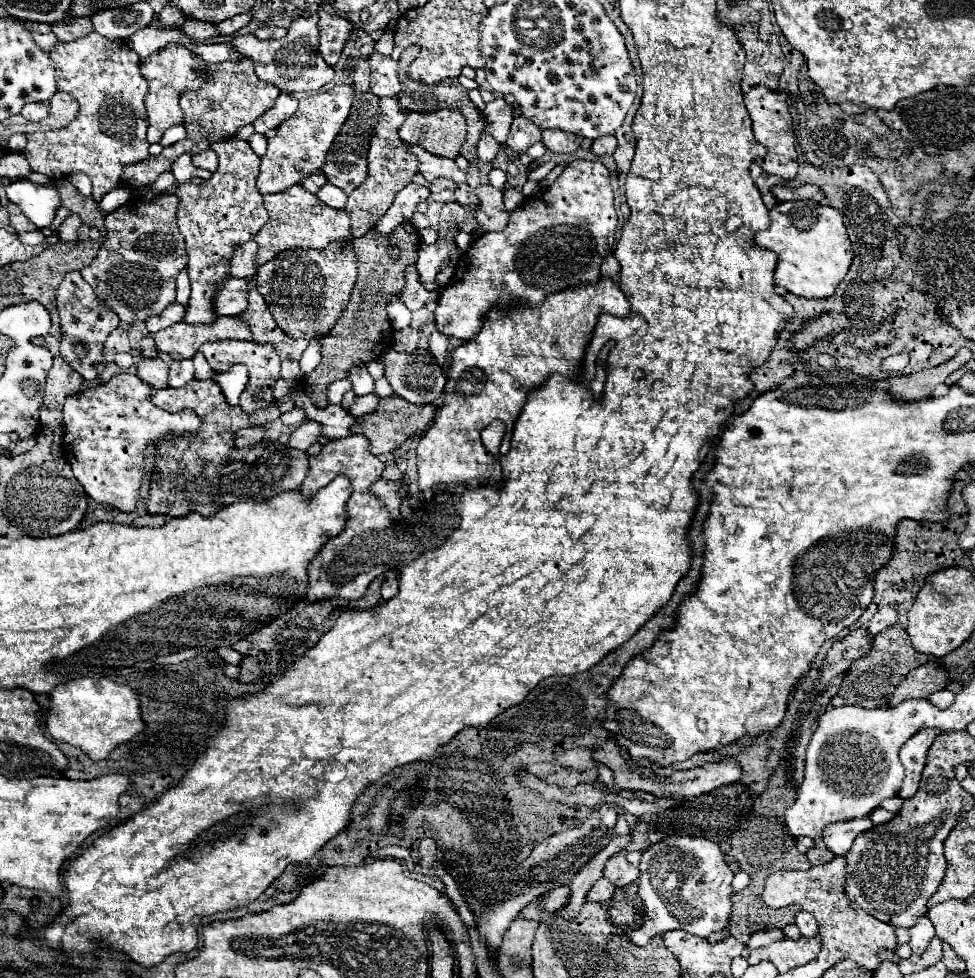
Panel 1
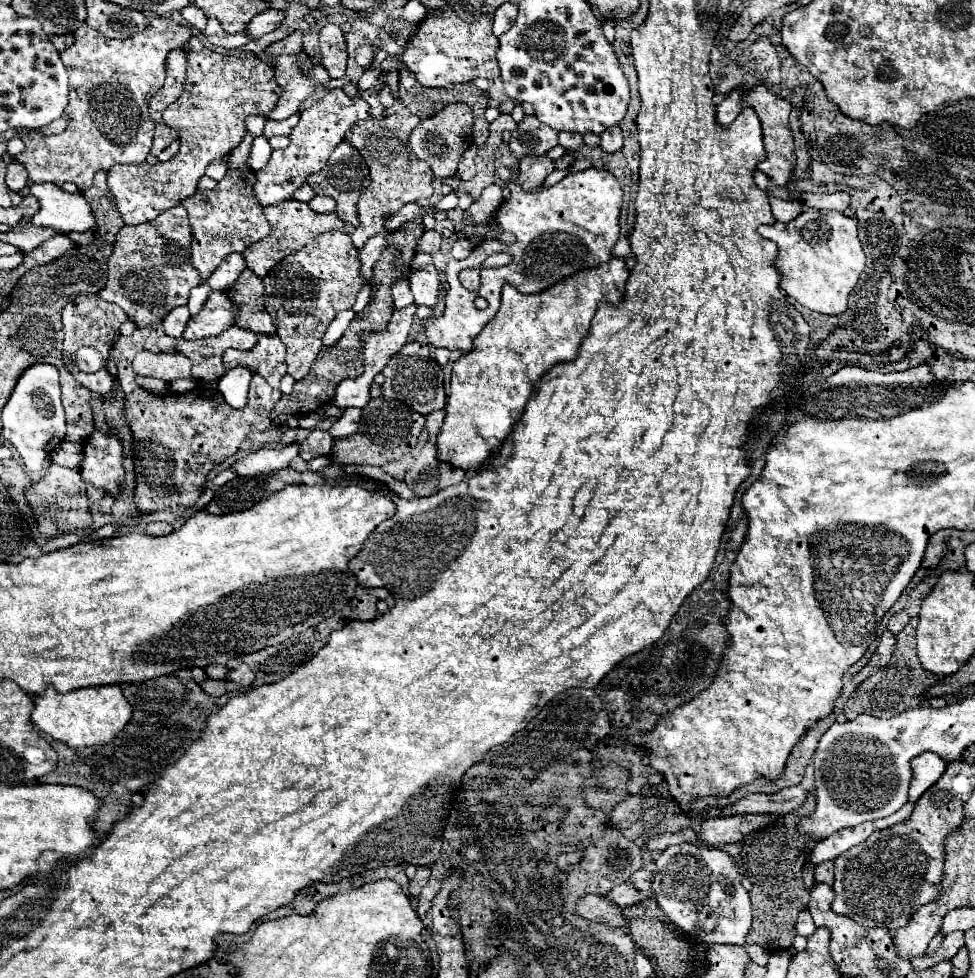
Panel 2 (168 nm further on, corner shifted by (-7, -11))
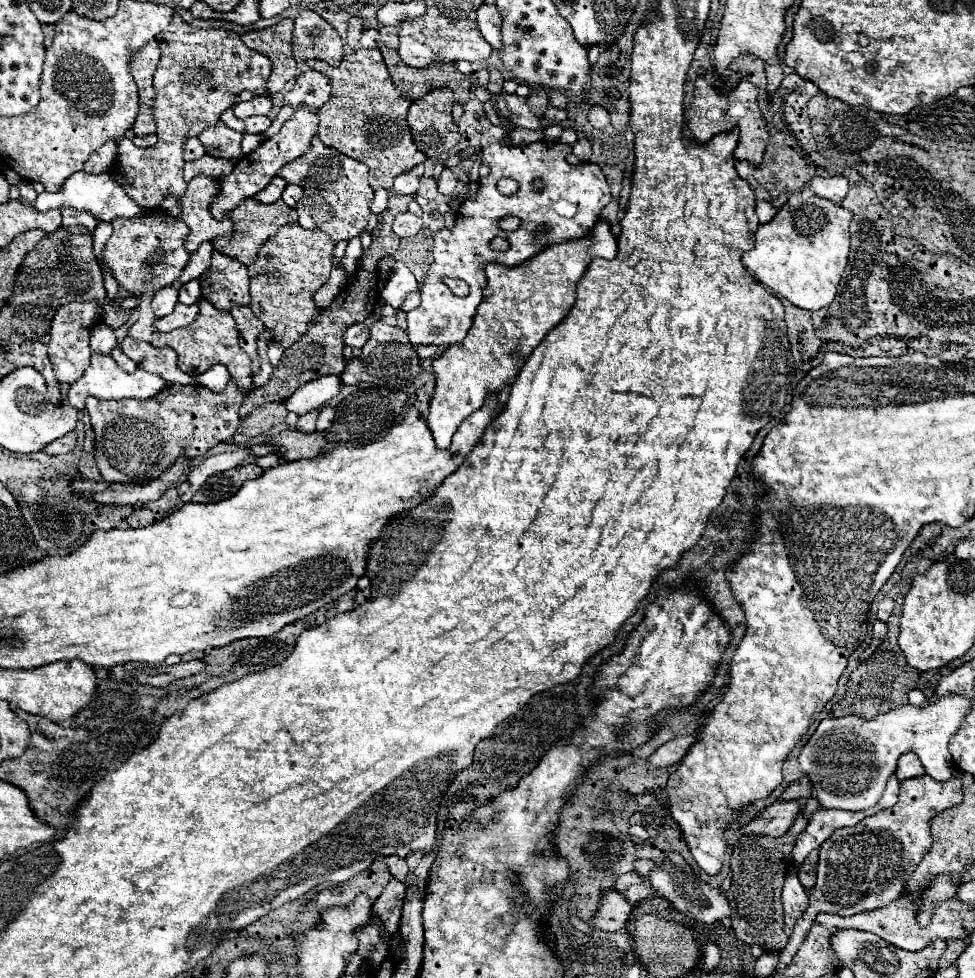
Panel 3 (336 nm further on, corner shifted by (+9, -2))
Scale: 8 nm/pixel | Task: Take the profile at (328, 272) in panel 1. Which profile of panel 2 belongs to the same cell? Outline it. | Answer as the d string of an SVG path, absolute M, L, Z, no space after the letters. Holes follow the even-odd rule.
M330 231L314 237L304 249L282 259L264 279L266 311L272 315L278 337L286 345L288 373L300 381L308 375L320 351L320 339L326 327L340 311L352 309L358 291L368 283L360 275L358 249L346 233Z

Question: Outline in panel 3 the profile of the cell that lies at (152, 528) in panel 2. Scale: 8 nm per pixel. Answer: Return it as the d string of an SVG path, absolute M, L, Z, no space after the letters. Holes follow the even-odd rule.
M136 508L128 518L126 518L130 528L144 528L154 524L154 514L148 508Z

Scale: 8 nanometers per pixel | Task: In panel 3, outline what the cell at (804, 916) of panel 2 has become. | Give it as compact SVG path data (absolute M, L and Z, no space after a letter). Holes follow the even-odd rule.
M790 874L784 882L782 904L784 904L784 912L792 918L800 918L808 908L808 892L804 890L796 874Z

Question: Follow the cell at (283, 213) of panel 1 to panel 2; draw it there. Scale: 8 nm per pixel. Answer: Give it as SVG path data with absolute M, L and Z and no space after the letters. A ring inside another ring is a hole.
M288 199L288 201L282 201L278 205L270 205L270 207L264 207L264 215L266 219L270 221L272 225L272 231L266 239L254 243L252 247L248 247L244 251L244 257L246 257L246 265L248 269L252 269L260 279L276 265L280 263L280 259L288 257L290 253L296 253L300 251L304 245L310 243L312 237L320 235L320 233L328 233L328 231L344 231L346 235L352 235L356 231L356 227L352 223L342 223L338 215L334 213L316 213L308 207L308 203L302 203L302 201L296 201L296 199Z

